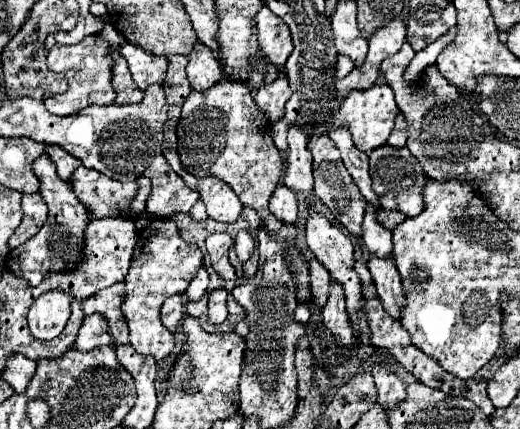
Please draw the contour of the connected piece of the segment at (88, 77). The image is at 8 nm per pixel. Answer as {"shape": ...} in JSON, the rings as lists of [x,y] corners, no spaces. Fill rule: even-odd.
{"shape":[[[88,35],[76,45],[56,43],[48,51],[48,69],[62,73],[68,79],[68,91],[62,95],[52,95],[46,99],[46,109],[54,115],[74,115],[88,105],[112,105],[116,91],[112,87],[112,67],[114,59],[110,55],[110,45],[100,35]]]}

